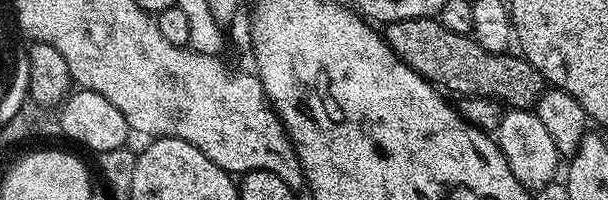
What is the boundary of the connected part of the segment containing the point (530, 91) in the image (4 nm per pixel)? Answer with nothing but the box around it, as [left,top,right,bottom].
[384,18,546,110]

